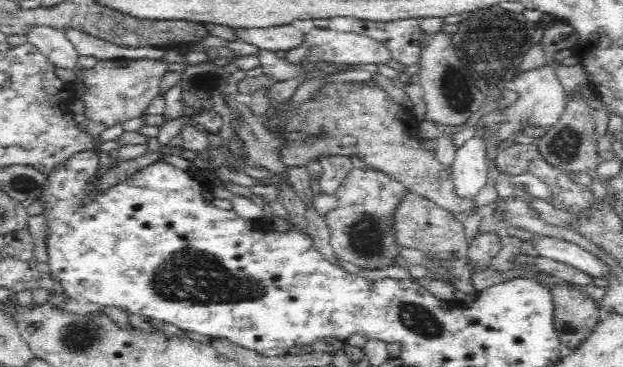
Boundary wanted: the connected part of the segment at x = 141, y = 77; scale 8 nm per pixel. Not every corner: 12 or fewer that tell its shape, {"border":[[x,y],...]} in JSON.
{"border":[[99,60],[79,68],[87,122],[145,115],[167,63]]}

